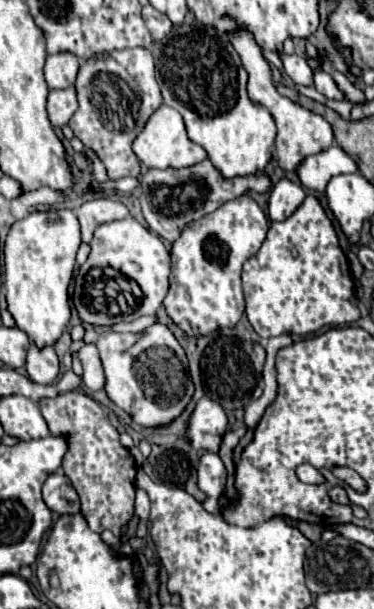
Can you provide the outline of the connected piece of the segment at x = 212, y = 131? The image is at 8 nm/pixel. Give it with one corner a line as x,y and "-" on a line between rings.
200,22
174,26
170,34
166,34
166,38
152,44
152,54
154,54
156,70
160,72
164,104
176,108
182,114
190,140
200,144
208,152
208,158
212,160
212,164
226,178
248,176
258,170
264,170
266,164
270,162
270,148
276,138
276,124
272,114
264,106
258,106
248,98
248,92
246,92
248,74
228,34
218,32
216,28
204,26

